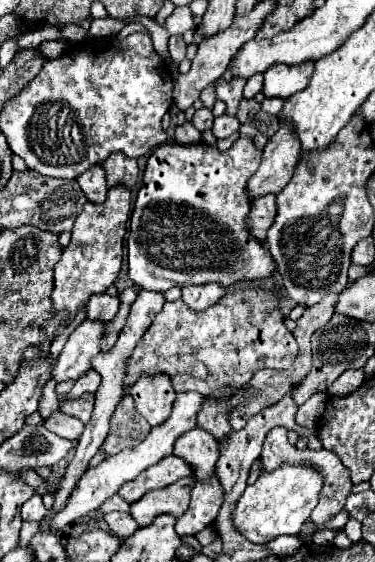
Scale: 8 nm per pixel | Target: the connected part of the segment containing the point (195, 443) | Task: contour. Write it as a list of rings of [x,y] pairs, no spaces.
[[[196,426],[176,440],[174,456],[180,456],[192,464],[194,476],[202,480],[214,474],[214,464],[218,460],[218,442],[214,436]]]

